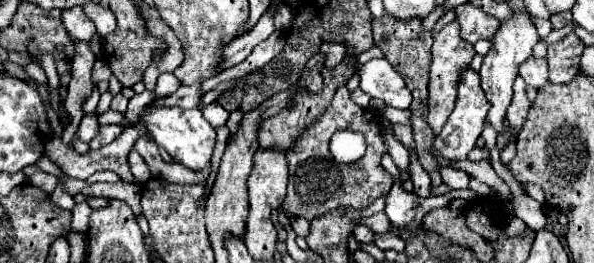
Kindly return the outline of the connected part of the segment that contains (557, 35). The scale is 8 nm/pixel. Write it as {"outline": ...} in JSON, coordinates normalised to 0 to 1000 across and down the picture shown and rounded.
{"outline":[[[968,84],[951,99],[946,110],[931,114],[919,144],[914,144],[914,156],[918,156],[923,171],[936,163],[946,152],[958,125],[961,125],[966,114],[966,103],[968,103]]]}

